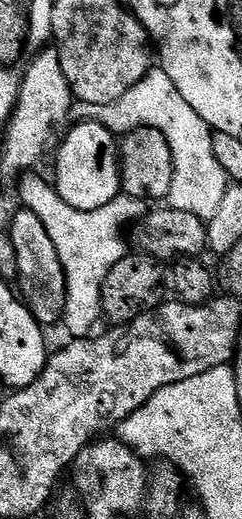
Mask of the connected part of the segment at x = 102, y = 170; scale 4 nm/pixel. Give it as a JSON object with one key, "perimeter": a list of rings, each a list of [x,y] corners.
{"perimeter":[[[79,120],[67,134],[67,139],[59,146],[59,155],[55,158],[55,178],[53,185],[61,200],[79,210],[93,210],[105,207],[121,194],[119,185],[119,142],[116,135],[106,130],[100,122]]]}

